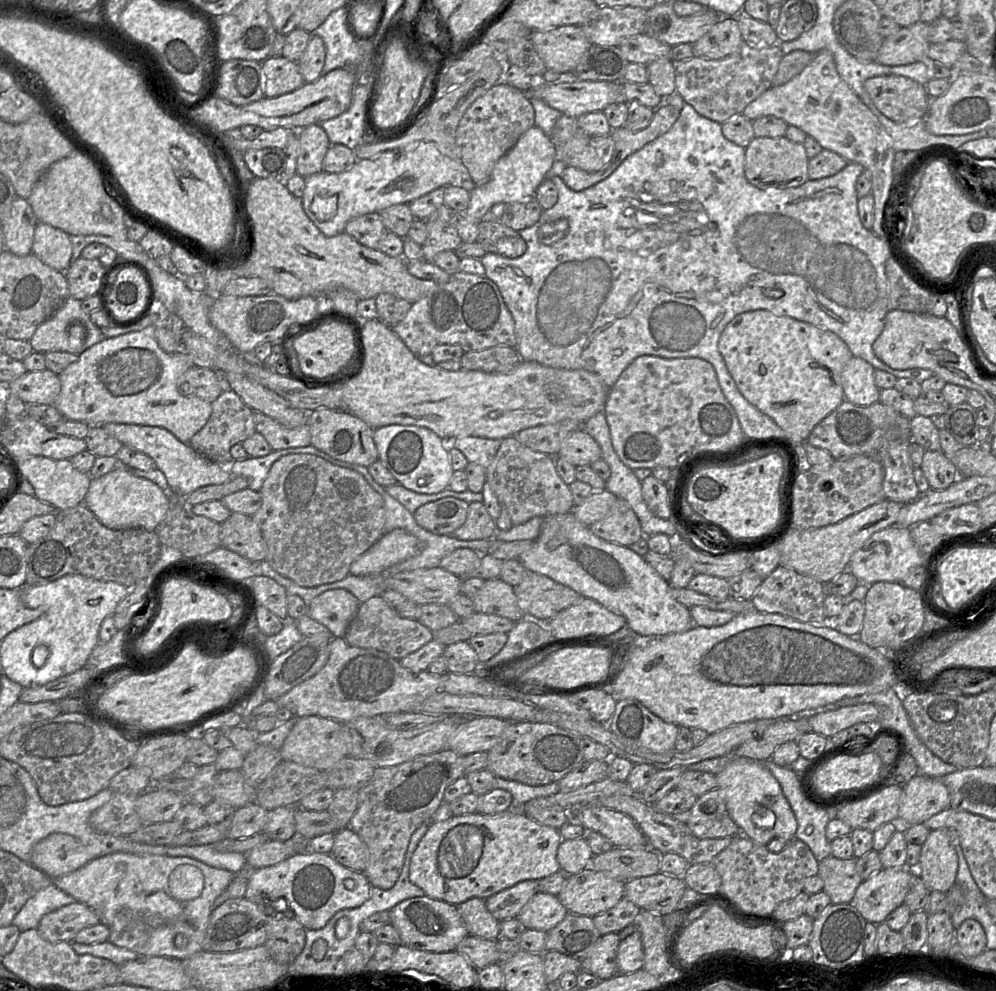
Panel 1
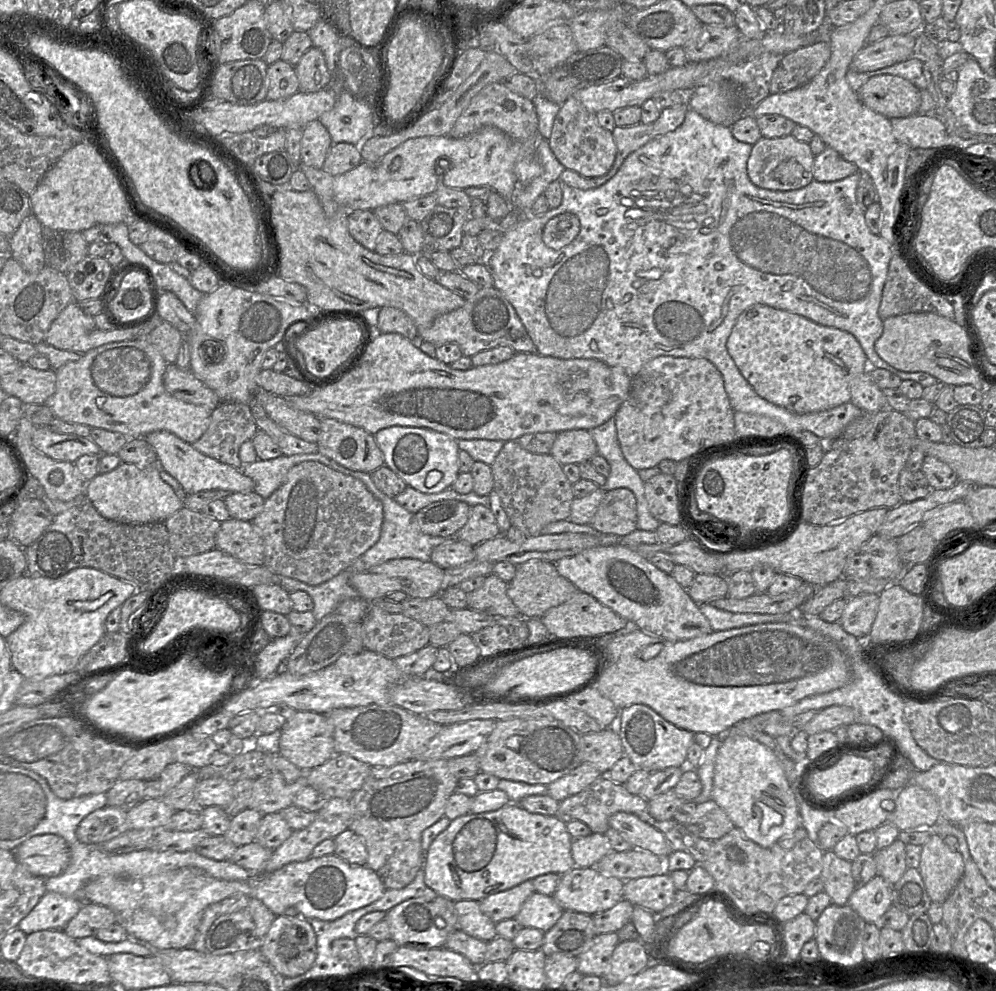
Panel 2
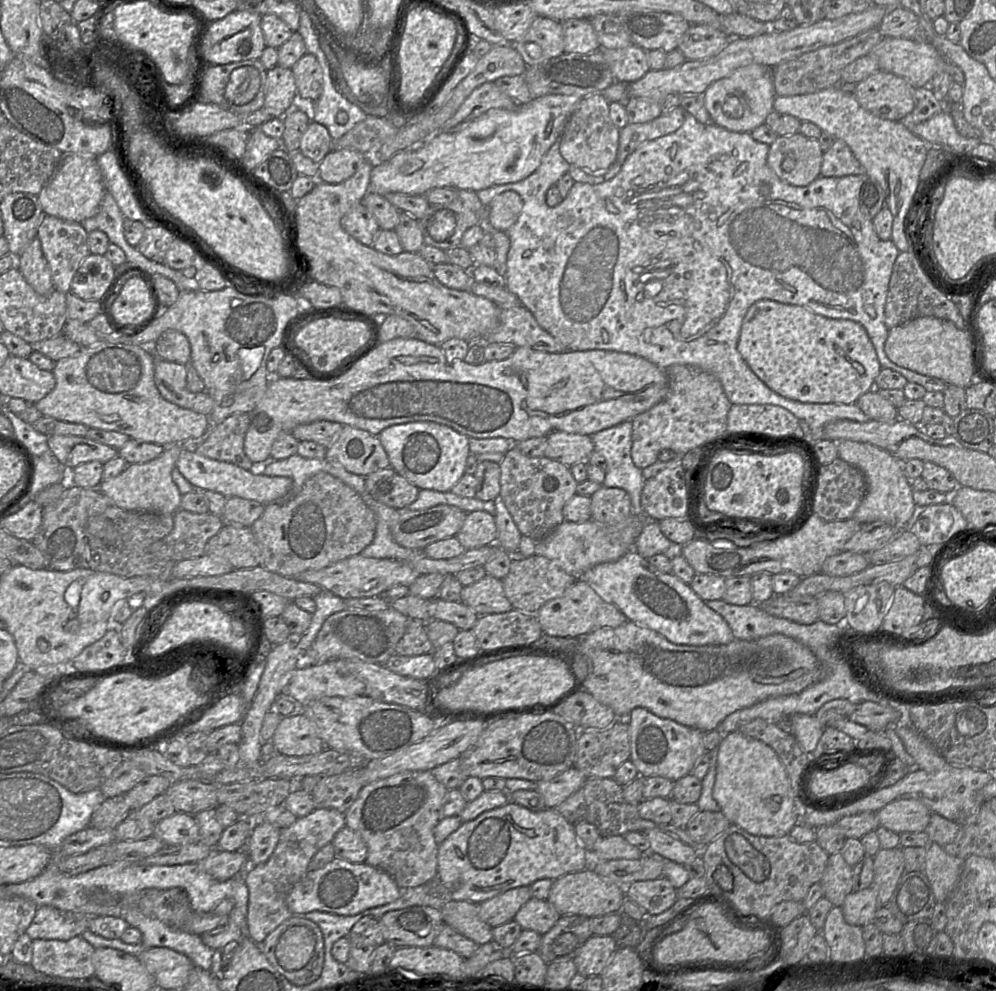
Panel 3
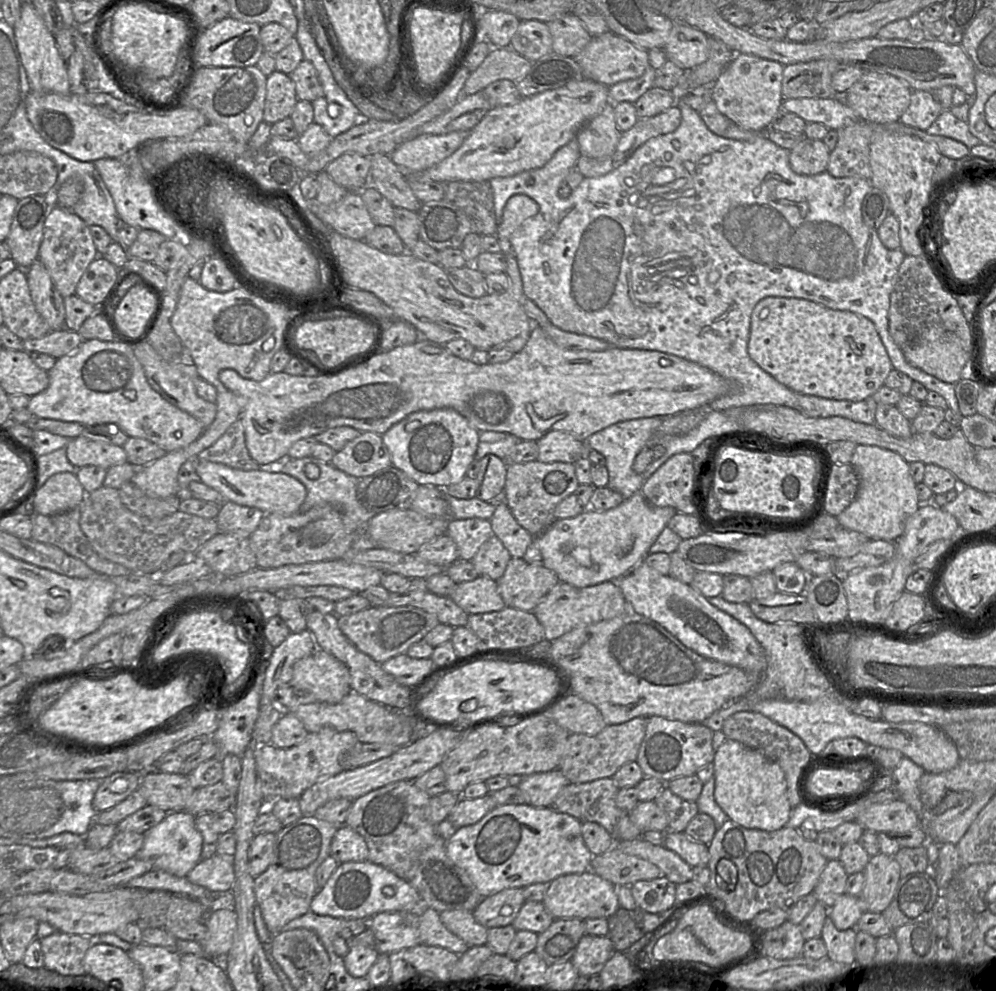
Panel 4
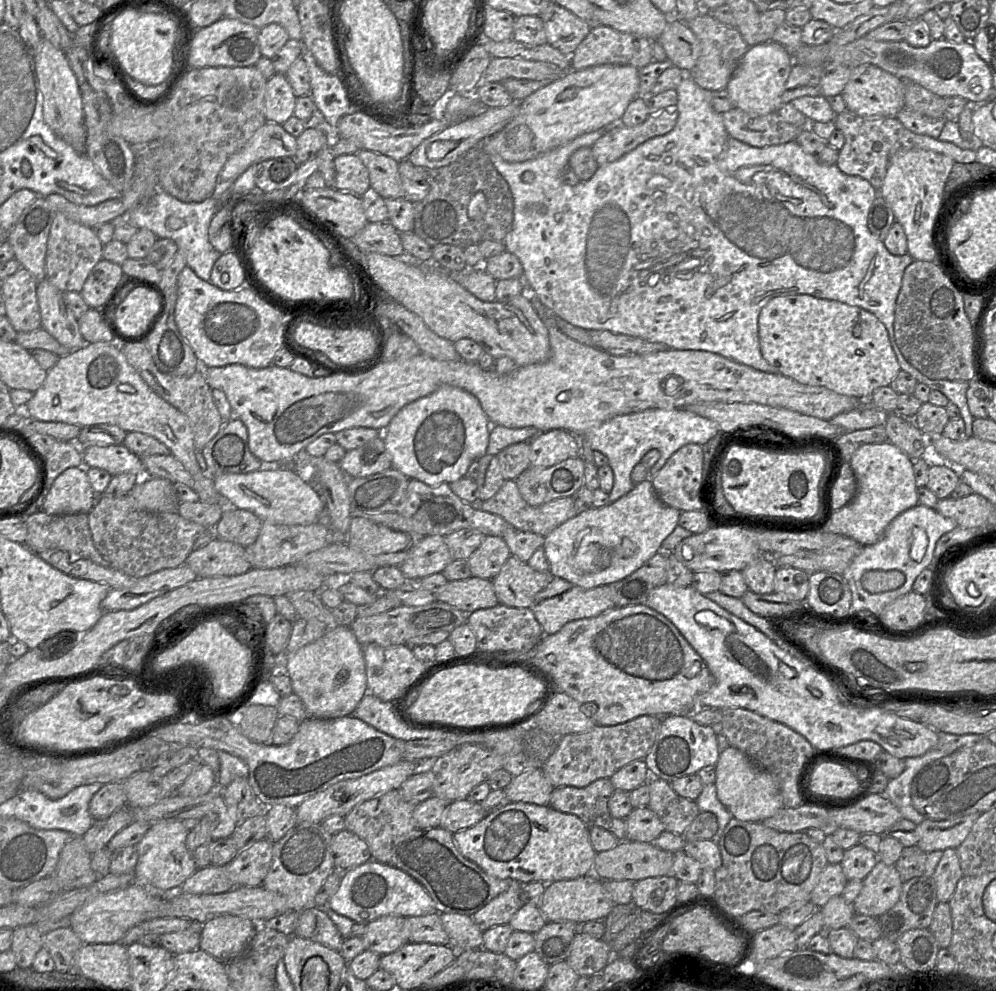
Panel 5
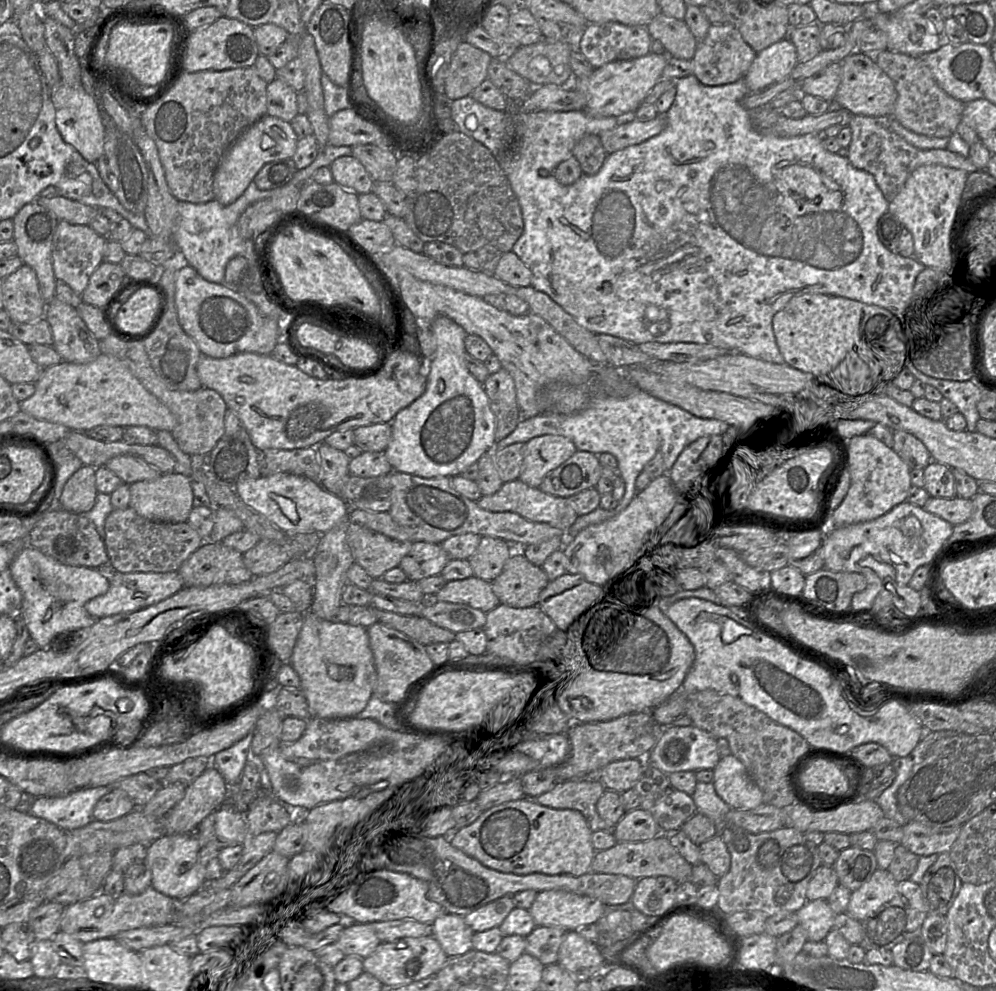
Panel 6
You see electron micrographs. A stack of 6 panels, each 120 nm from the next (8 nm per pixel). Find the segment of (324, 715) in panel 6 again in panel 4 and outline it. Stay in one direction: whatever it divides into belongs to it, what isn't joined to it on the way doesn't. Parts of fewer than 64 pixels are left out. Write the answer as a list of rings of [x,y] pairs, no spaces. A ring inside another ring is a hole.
[[[316,649],[311,655],[294,664],[291,684],[298,693],[311,695],[316,700],[328,704],[339,703],[352,691],[347,666],[321,649]]]

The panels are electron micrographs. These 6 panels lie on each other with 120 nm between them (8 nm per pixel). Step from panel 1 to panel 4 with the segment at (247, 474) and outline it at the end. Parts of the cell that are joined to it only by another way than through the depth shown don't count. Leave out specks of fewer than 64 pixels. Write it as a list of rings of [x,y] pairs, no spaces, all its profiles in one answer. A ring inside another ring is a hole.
[[[313,456],[291,459],[281,467],[280,472],[296,478],[307,490],[305,501],[299,509],[300,513],[304,513],[316,505],[330,504],[344,517],[344,522],[347,528],[351,531],[354,541],[354,523],[358,522],[358,509],[360,509],[359,501],[356,497],[356,488],[360,479],[351,476],[337,469],[330,463],[323,462]],[[307,464],[315,464],[319,467],[320,475],[317,479],[310,479],[305,475],[304,467]]]

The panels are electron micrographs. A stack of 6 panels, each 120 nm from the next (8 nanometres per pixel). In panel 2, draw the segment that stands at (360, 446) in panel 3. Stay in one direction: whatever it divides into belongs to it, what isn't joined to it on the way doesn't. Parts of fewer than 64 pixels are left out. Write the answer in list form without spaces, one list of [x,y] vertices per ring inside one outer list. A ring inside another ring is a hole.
[[[321,418],[318,452],[354,471],[372,473],[384,465],[374,435],[332,418]]]

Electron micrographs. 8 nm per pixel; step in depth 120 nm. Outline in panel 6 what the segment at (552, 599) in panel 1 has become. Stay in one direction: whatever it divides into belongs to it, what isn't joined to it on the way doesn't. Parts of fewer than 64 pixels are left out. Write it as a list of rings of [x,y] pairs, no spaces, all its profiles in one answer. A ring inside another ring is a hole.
[[[514,549],[499,575],[489,580],[489,586],[498,603],[507,607],[534,606],[547,583],[548,577],[541,567],[530,563],[521,553],[514,552]]]

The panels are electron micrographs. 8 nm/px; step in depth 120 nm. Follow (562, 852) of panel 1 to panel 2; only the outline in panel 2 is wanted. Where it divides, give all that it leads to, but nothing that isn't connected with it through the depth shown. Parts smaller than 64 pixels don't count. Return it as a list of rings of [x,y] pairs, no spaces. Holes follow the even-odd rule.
[[[591,833],[588,836],[573,839],[571,854],[575,867],[596,867],[597,863],[612,851],[605,834]]]

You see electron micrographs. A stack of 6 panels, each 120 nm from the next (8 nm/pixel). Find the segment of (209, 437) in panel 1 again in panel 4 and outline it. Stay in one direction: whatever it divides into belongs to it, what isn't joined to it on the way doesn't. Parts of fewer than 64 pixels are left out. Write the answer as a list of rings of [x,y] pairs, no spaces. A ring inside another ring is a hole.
[[[241,419],[233,422],[215,443],[201,451],[198,459],[243,471],[259,470],[259,464],[247,450]]]

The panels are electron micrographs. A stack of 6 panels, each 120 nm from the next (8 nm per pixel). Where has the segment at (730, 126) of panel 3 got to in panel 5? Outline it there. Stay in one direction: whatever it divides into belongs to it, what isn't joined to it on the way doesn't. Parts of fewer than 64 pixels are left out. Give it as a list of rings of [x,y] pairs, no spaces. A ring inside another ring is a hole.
[[[776,41],[751,46],[741,59],[726,87],[734,108],[752,116],[763,116],[776,112],[780,107],[780,96],[794,65],[788,50]]]

